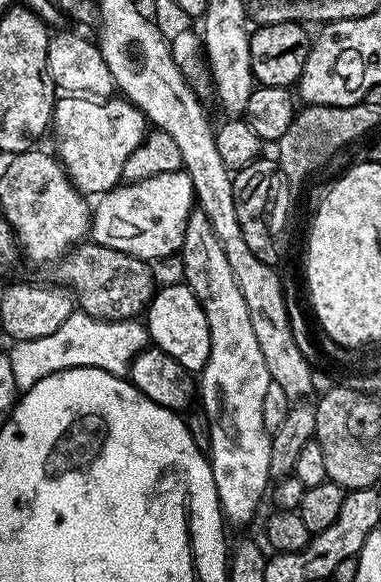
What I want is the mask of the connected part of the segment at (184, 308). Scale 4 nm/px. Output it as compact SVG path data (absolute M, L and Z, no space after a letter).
M178 281L171 287L159 286L155 290L150 306L144 312L144 324L149 331L149 342L168 353L168 357L176 357L186 371L200 373L205 369L210 356L208 317L204 317L204 309L200 309L196 293L192 293L185 282Z

